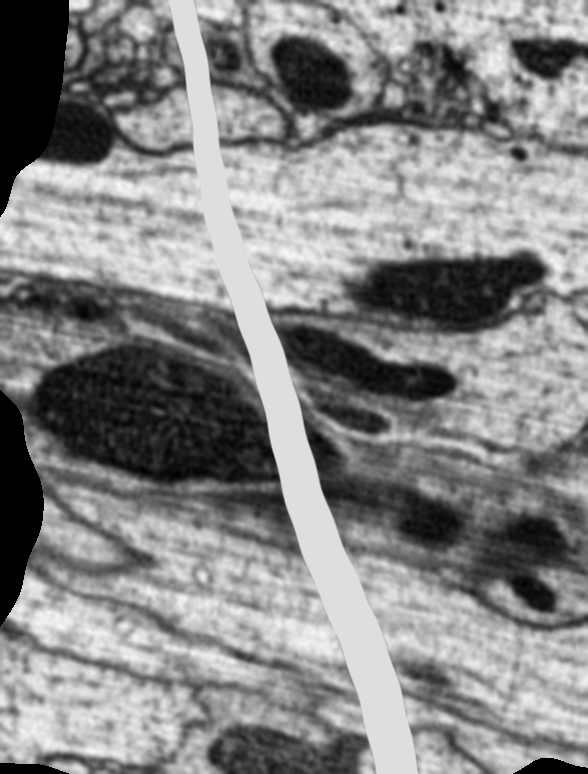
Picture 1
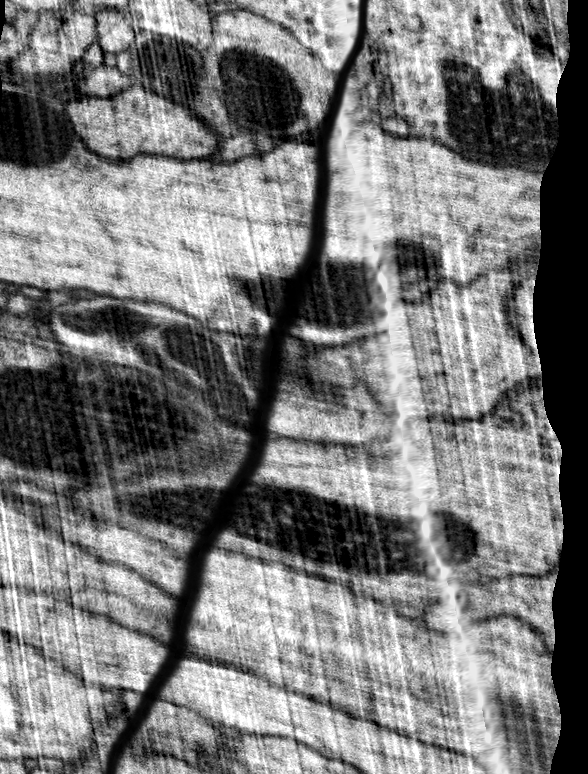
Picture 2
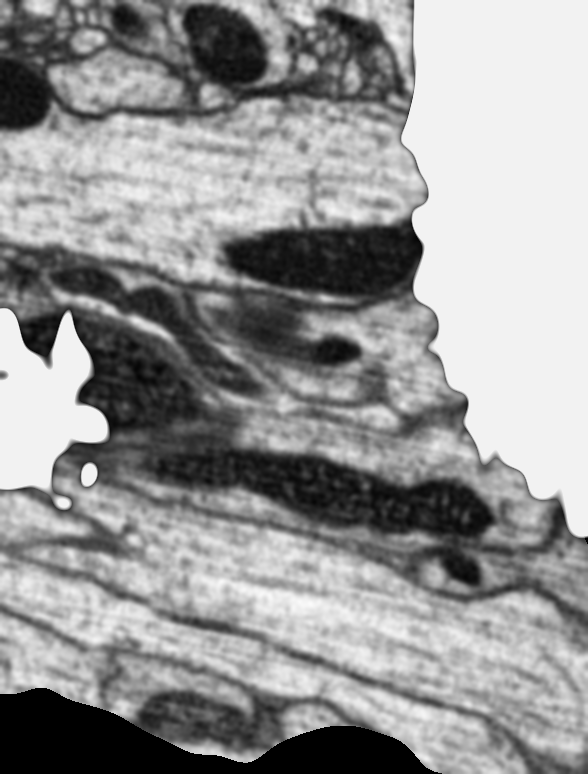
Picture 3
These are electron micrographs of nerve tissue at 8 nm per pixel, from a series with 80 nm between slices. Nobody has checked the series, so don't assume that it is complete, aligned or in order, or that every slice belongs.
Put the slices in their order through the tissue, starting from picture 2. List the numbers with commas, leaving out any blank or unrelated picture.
2, 3, 1

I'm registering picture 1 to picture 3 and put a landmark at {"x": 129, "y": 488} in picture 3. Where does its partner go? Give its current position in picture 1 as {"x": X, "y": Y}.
{"x": 199, "y": 525}

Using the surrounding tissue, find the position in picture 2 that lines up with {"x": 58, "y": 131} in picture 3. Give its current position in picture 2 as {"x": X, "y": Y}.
{"x": 81, "y": 171}

